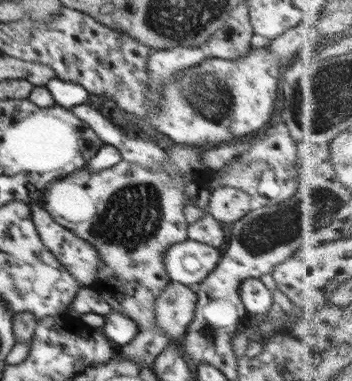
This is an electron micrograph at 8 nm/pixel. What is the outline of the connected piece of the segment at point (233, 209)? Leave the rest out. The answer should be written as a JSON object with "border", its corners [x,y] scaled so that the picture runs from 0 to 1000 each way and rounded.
{"border":[[[622,491],[599,499],[588,556],[625,588],[651,596],[710,556],[710,520],[710,509],[688,496]]]}

